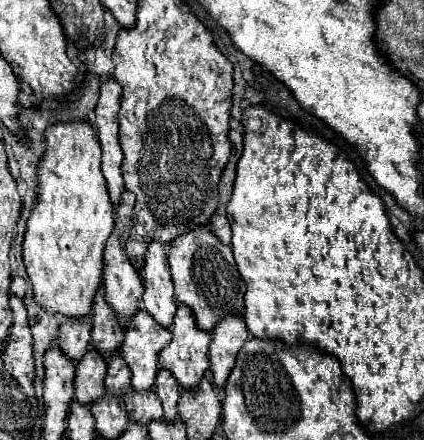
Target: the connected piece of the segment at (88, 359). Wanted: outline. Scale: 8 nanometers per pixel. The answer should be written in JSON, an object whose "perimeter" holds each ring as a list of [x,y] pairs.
{"perimeter":[[[90,341],[86,357],[76,365],[74,399],[82,405],[90,405],[92,401],[100,399],[106,393],[104,375],[106,375],[106,359],[102,359],[98,349],[94,349],[94,343]]]}

